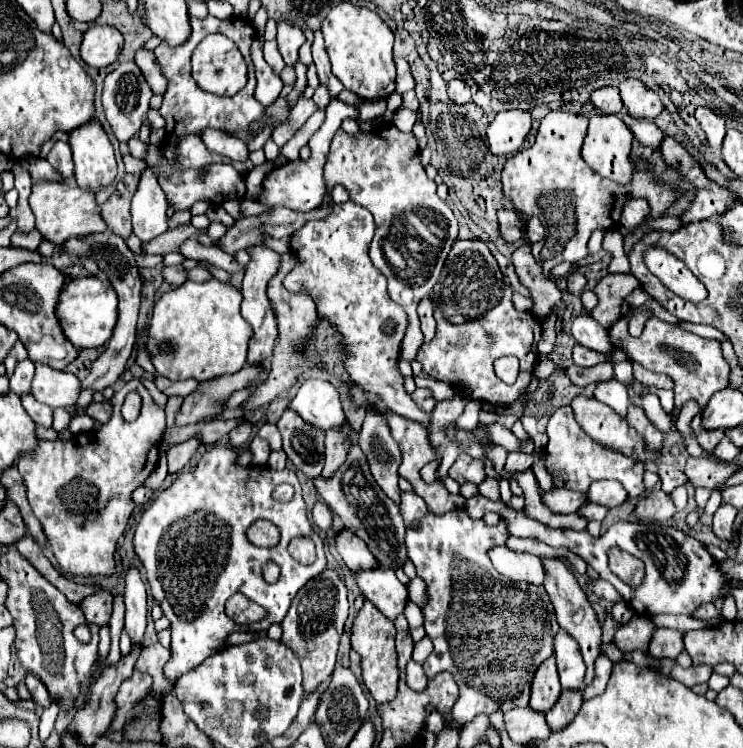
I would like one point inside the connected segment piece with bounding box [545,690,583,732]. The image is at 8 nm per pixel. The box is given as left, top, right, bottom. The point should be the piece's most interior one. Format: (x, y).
(568, 705)

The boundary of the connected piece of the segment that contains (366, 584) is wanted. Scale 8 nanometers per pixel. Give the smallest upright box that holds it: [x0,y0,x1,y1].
[357,568,409,620]

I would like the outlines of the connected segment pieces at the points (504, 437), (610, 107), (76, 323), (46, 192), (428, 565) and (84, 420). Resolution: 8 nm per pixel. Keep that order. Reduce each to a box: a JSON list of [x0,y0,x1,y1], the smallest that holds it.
[[487,424,521,452],[591,86,623,114],[57,276,117,348],[29,182,107,246],[401,492,559,728],[69,416,93,434]]

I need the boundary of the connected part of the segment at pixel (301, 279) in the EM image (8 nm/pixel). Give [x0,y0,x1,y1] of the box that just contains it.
[283,202,431,426]

